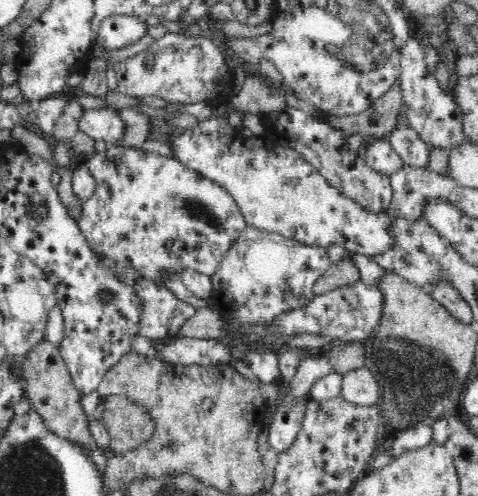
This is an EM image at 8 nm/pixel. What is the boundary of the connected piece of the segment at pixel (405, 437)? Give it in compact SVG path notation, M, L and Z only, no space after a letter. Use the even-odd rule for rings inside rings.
M416 421L407 428L391 433L394 437L394 441L391 443L392 454L397 455L408 449L428 446L434 441L434 423L435 421Z

